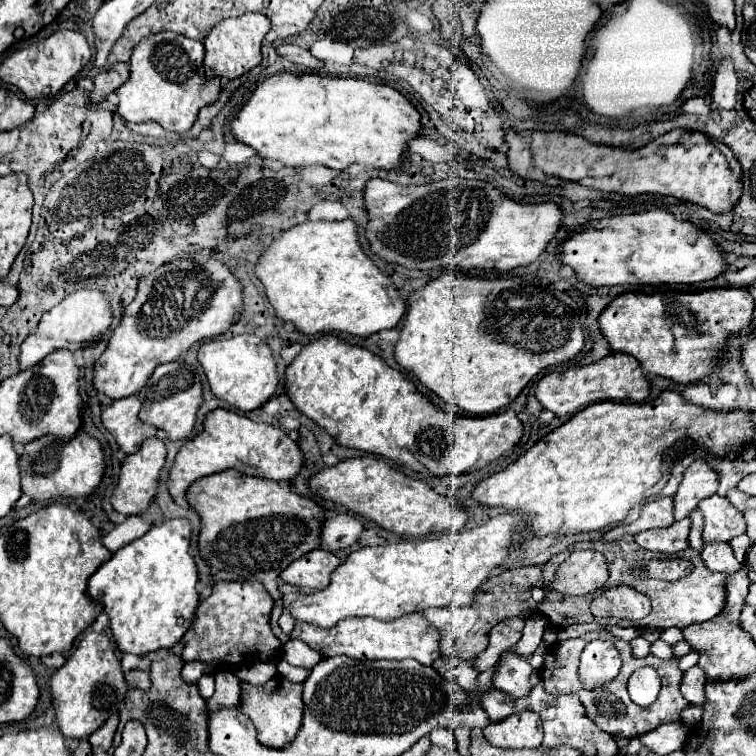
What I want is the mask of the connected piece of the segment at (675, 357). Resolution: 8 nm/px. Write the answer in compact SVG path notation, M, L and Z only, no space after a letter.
M721 287L701 293L623 293L599 315L599 327L613 351L639 359L647 375L659 375L675 383L695 383L715 371L721 345L729 335L745 329L755 311L755 299L747 289Z

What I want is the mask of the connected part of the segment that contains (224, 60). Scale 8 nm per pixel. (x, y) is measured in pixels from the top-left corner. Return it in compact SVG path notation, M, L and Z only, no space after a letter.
M243 13L239 17L229 17L213 25L213 31L203 39L205 45L205 65L217 75L233 79L243 75L261 63L261 41L269 31L269 17L261 13Z

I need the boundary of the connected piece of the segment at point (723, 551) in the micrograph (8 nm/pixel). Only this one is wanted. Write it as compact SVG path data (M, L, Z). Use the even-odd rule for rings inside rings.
M713 541L705 543L701 557L709 571L733 573L733 571L737 571L737 567L741 567L741 563L735 559L729 543L713 543Z

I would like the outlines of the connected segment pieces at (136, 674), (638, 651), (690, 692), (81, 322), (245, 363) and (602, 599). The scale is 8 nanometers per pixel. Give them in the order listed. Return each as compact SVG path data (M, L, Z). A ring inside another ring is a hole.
M139 669L129 671L129 673L125 673L125 679L131 687L137 687L137 689L149 689L151 687L151 677L147 671L139 671Z
M635 637L631 641L631 649L633 649L635 657L647 657L649 655L649 647L651 647L651 643L645 641L643 637Z
M699 665L687 669L683 673L683 679L681 679L681 693L683 693L683 697L689 703L693 703L693 705L703 705L705 703L705 691L703 691L705 683L707 683L705 671Z
M79 289L71 295L67 295L59 305L43 313L41 323L37 325L37 331L29 335L23 345L21 345L21 355L19 355L19 365L21 369L29 369L37 363L41 363L43 357L57 349L71 349L77 351L93 341L97 341L113 323L113 311L111 303L101 291L89 291L89 289Z
M245 333L245 335L235 335L231 339L217 339L203 343L197 357L205 369L211 391L219 399L225 399L227 403L235 405L241 411L259 409L277 391L279 377L277 377L277 363L273 351L257 335Z
M613 587L591 601L591 613L597 617L643 619L651 611L651 601L633 587Z

